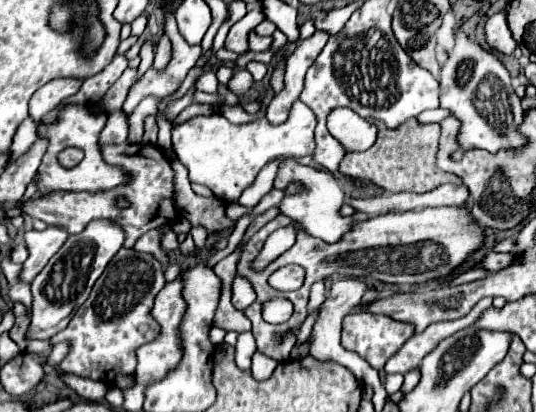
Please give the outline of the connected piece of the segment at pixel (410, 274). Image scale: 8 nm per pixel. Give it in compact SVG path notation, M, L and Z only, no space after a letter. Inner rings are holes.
M432 207L432 209L414 209L414 211L404 211L404 213L388 213L388 215L380 215L380 217L372 217L372 219L364 219L364 221L354 221L352 229L348 233L342 235L340 241L336 243L326 243L322 239L316 239L308 233L304 233L298 227L298 239L296 243L282 253L274 263L270 263L264 271L256 273L250 269L250 261L260 253L266 237L280 229L280 227L288 227L294 221L286 215L280 214L272 221L268 222L258 232L254 233L248 243L242 247L240 259L238 259L238 275L248 279L258 295L256 303L252 303L250 307L244 309L244 315L252 321L252 335L258 343L258 349L272 357L274 361L284 361L288 359L294 343L296 343L296 335L286 335L286 331L298 331L302 319L308 317L306 311L306 303L308 303L308 293L312 283L316 281L324 281L326 277L332 275L346 275L346 277L356 277L356 279L364 279L364 281L386 281L386 277L390 277L390 283L410 283L410 285L418 285L418 283L426 283L432 279L442 279L452 275L458 267L462 267L472 253L476 253L482 245L484 245L484 229L474 221L474 217L470 215L470 211L466 207ZM296 263L300 267L304 267L306 271L306 279L304 285L298 291L292 293L282 293L276 291L274 287L268 285L268 277L284 267ZM272 297L286 297L292 301L294 305L294 313L292 317L284 323L284 325L270 325L262 319L260 313L260 305ZM278 335L286 335L282 343L276 343Z

